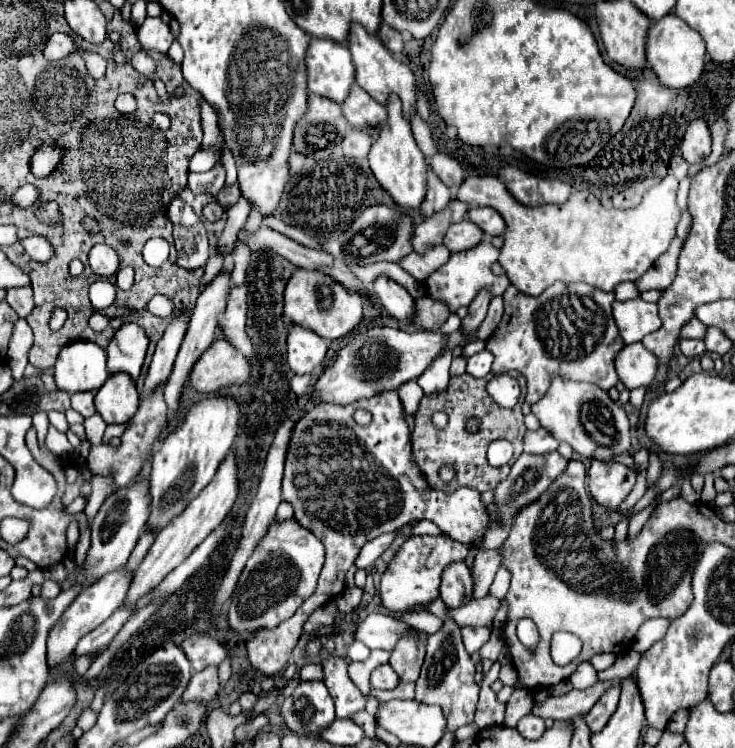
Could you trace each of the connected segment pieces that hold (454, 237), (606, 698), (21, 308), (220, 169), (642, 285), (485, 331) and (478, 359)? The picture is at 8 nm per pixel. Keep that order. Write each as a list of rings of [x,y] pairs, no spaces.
[[[462,220],[448,228],[444,246],[450,252],[464,252],[464,250],[478,246],[482,242],[482,238],[484,238],[484,232],[478,230],[478,226],[474,226],[470,220]]]
[[[618,686],[608,688],[600,696],[600,700],[594,704],[594,708],[584,716],[592,732],[600,732],[606,726],[606,722],[610,720],[610,716],[614,714],[614,710],[618,706],[618,698],[620,698],[620,688]]]
[[[24,286],[24,288],[10,288],[10,290],[6,290],[6,302],[10,304],[10,308],[20,318],[26,318],[32,312],[32,308],[34,308],[32,288]]]
[[[220,162],[212,170],[204,172],[204,174],[190,174],[190,180],[188,180],[188,186],[194,194],[202,194],[202,192],[208,192],[208,194],[218,194],[218,190],[225,185],[226,171],[223,163]]]
[[[674,238],[670,242],[670,248],[654,262],[654,266],[642,276],[636,280],[636,288],[638,292],[646,292],[646,290],[666,290],[676,274],[676,264],[678,264],[678,254],[680,254],[680,248],[682,248],[682,240],[680,238]]]
[[[502,296],[492,298],[492,302],[490,302],[490,306],[488,306],[488,314],[486,314],[486,318],[484,318],[480,330],[478,330],[474,336],[470,336],[468,340],[474,340],[474,338],[482,338],[482,340],[486,340],[486,338],[492,334],[492,330],[498,326],[498,322],[500,322],[500,318],[502,318],[502,312],[504,312]]]
[[[482,350],[482,352],[478,352],[478,354],[474,354],[474,356],[468,358],[468,368],[466,368],[466,372],[472,374],[474,378],[484,378],[484,376],[490,374],[492,362],[494,362],[492,352]]]

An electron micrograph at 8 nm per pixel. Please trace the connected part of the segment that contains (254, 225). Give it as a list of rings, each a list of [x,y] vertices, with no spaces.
[[[251,207],[248,220],[246,221],[243,229],[247,232],[253,232],[255,229],[258,229],[262,224],[262,216],[258,212],[257,208]]]

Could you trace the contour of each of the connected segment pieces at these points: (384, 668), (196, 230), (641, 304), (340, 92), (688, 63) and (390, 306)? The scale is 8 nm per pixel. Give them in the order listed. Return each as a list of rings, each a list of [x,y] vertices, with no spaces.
[[[382,664],[372,672],[372,686],[374,688],[382,688],[382,690],[392,690],[396,688],[400,682],[398,674],[392,670],[390,664]]]
[[[176,196],[170,202],[166,216],[174,224],[172,234],[174,234],[175,247],[177,244],[178,246],[182,244],[182,248],[184,248],[182,250],[177,247],[176,252],[192,252],[192,248],[196,248],[192,255],[185,255],[185,260],[181,261],[183,263],[178,263],[178,265],[191,270],[205,266],[210,257],[208,234],[206,234],[202,220],[194,214],[192,206],[186,204],[180,196]]]
[[[640,296],[626,302],[618,300],[612,302],[612,312],[620,336],[624,338],[626,344],[642,342],[646,334],[652,334],[662,326],[662,320],[658,316],[658,306],[644,302]]]
[[[312,38],[306,54],[308,90],[342,104],[354,84],[354,64],[350,50],[336,42]]]
[[[666,16],[662,18],[662,22],[654,22],[650,26],[650,38],[646,44],[646,60],[650,68],[656,72],[662,86],[682,90],[698,82],[698,78],[702,76],[704,64],[706,64],[706,46],[702,38],[686,26],[686,22],[682,22],[676,16]]]
[[[378,278],[378,282],[372,284],[372,290],[392,318],[404,322],[414,320],[416,300],[402,286],[398,286],[396,282],[386,282],[386,278]]]

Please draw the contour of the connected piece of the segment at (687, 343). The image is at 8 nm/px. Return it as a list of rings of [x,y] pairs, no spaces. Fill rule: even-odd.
[[[680,340],[680,350],[688,358],[696,358],[696,356],[702,356],[706,352],[702,340]]]

